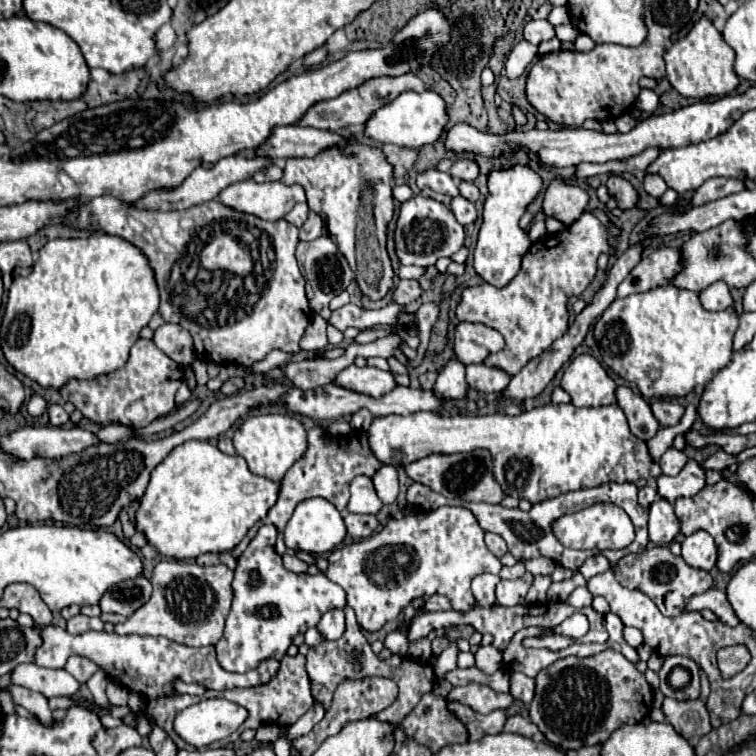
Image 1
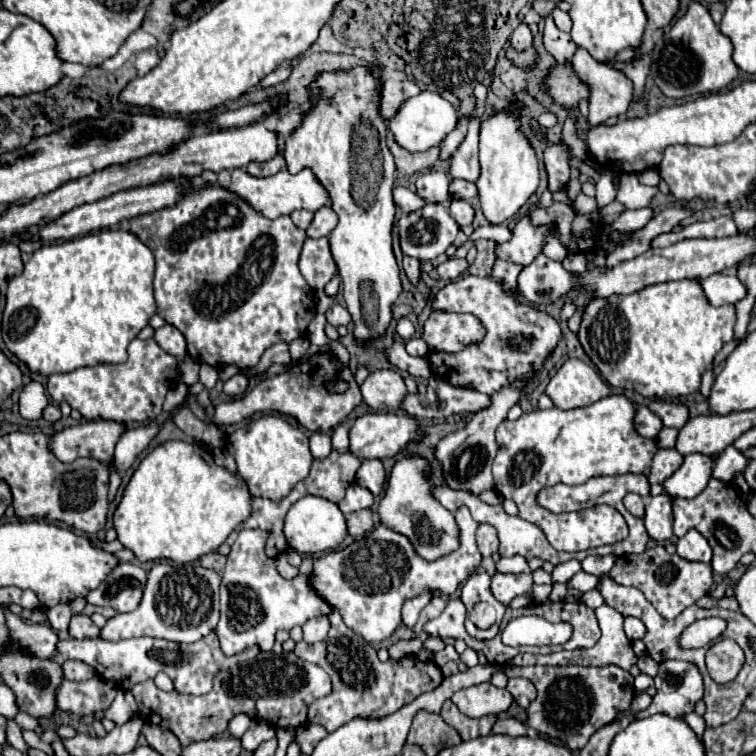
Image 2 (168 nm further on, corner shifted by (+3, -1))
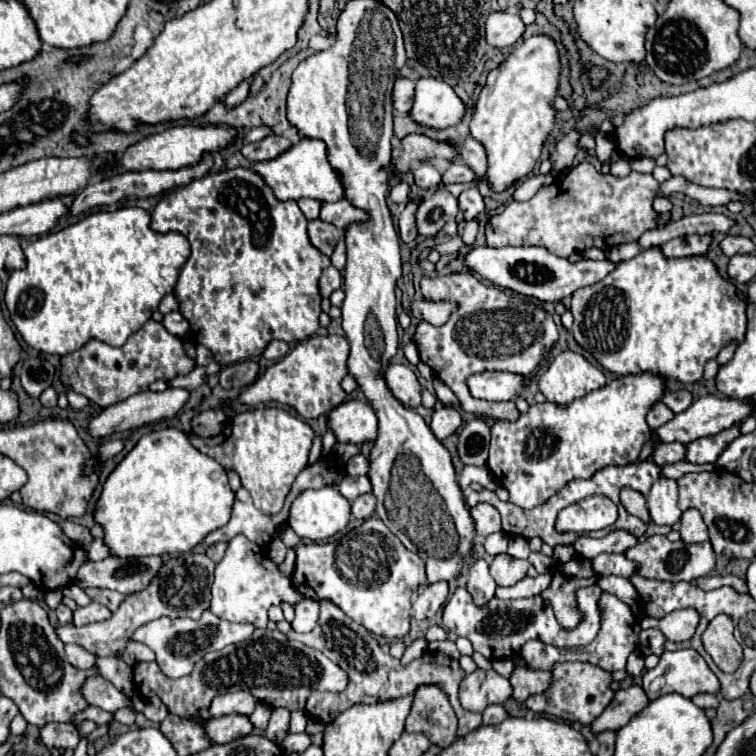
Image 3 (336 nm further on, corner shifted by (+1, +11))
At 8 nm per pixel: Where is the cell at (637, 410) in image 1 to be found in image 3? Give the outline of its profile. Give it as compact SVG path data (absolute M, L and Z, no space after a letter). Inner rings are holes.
M657 402L657 404L651 408L651 412L647 414L647 424L651 426L651 430L655 430L655 428L659 428L661 424L669 422L673 416L675 416L675 414L673 414L663 402Z

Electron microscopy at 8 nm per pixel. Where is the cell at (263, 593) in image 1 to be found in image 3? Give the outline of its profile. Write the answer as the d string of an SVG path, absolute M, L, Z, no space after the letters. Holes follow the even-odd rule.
M235 536L229 542L229 548L223 560L215 568L215 580L211 584L211 606L209 610L215 616L233 622L249 622L257 628L267 626L267 610L273 604L289 602L295 604L303 596L293 588L291 576L283 576L277 570L277 564L267 556L267 550L245 540L245 536Z

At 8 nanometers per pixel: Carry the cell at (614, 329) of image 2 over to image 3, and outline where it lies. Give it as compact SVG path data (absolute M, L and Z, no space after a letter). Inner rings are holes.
M653 246L641 250L631 260L619 262L615 270L597 284L573 292L571 312L575 322L571 332L583 350L617 376L655 372L679 382L697 382L703 376L707 360L715 358L727 344L741 344L745 340L745 306L745 296L739 296L737 286L725 280L707 256L667 258L661 246Z

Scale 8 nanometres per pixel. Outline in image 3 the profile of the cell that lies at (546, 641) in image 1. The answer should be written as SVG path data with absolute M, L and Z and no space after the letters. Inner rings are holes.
M597 584L577 590L577 606L581 608L581 612L585 612L585 620L573 632L565 632L557 624L553 616L553 608L549 608L549 604L541 600L541 596L531 596L521 600L493 598L485 606L477 606L471 594L467 592L467 588L457 588L451 600L443 608L443 628L455 632L457 636L465 636L473 644L473 650L489 660L517 656L527 640L541 640L543 644L551 644L557 648L585 646L597 636L601 626L601 608L599 608L601 594L603 590Z

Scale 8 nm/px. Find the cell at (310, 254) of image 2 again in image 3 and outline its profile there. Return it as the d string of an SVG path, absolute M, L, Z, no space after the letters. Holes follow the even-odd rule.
M317 218L317 220L309 222L309 240L325 256L331 256L335 244L339 242L339 230L333 224Z

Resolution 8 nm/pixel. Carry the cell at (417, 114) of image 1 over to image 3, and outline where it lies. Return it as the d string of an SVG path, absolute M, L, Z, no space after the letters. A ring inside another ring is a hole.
M421 78L415 88L411 118L431 128L449 128L463 120L465 104L455 90L437 78Z

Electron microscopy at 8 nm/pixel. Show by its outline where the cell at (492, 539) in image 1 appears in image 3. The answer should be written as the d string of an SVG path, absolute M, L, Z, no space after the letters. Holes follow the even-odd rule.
M477 504L471 508L471 516L475 520L475 530L479 536L487 536L491 532L499 532L501 530L501 516L499 512L491 506L491 504Z

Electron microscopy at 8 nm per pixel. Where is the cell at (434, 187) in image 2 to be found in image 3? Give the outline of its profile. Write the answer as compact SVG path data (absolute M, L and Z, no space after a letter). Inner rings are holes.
M421 162L413 170L415 184L423 190L435 190L441 184L441 172L431 162Z

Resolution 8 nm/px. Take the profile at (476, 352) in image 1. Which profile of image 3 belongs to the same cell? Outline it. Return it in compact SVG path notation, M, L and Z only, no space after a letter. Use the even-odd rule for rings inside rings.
M413 300L409 306L413 318L425 320L433 326L445 324L445 320L449 320L453 308L455 308L453 302L427 302L427 300Z

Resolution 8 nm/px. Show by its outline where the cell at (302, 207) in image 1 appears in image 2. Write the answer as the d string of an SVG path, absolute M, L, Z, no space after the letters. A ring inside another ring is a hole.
M295 210L295 212L291 214L291 220L295 222L295 226L297 226L297 228L305 230L305 228L311 224L313 214L311 214L311 212L307 212L307 210Z

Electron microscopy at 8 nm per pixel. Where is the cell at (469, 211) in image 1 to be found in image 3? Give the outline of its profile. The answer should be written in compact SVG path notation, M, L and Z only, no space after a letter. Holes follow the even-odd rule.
M477 188L463 190L459 194L459 208L463 210L465 220L471 220L471 218L483 214L485 212L485 202L483 202L483 196L479 194L479 190Z

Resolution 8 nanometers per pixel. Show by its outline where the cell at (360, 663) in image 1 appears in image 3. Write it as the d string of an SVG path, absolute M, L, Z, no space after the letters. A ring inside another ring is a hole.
M319 602L321 604L321 612L319 612L319 622L317 626L307 632L307 634L297 634L293 630L289 630L287 638L291 640L299 640L303 642L305 646L311 646L311 648L317 648L321 650L329 660L333 660L335 664L339 664L347 674L349 674L349 686L335 694L335 692L319 692L319 690L313 690L309 700L307 700L307 706L305 710L315 716L317 720L329 724L333 722L343 710L351 708L353 704L369 704L371 700L395 700L395 698L403 698L407 694L411 694L419 684L427 684L427 682L433 682L437 680L437 684L441 684L441 688L445 688L445 692L449 694L449 700L453 704L453 710L459 718L459 728L457 728L457 736L465 736L469 734L471 730L479 728L481 726L481 714L475 714L475 712L467 712L461 708L459 704L459 698L457 698L457 690L459 690L459 684L465 676L465 672L461 670L459 662L445 656L445 654L433 654L433 652L425 652L421 658L413 660L409 666L401 666L399 660L395 660L393 656L389 654L383 654L377 640L357 622L349 620L341 608L337 608L333 602Z

